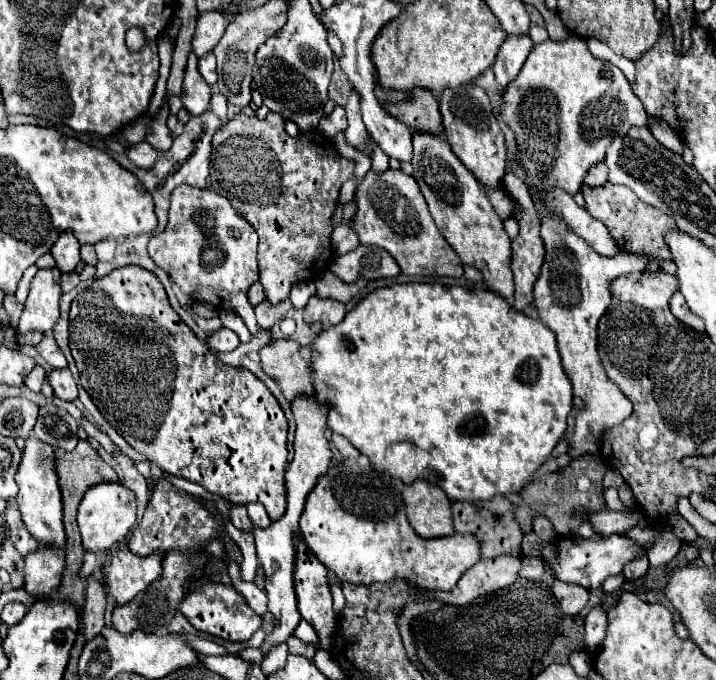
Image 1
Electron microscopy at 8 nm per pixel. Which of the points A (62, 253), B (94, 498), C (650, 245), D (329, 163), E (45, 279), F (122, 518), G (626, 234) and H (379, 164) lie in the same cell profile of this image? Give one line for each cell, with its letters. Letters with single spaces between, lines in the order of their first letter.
A
B F
C G
D
E
H

